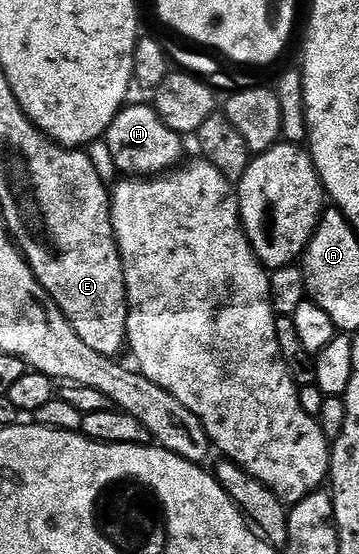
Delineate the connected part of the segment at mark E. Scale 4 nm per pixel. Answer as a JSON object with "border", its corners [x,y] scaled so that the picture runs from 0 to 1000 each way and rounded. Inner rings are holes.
{"border":[[[181,267],[170,278],[145,278],[145,285],[156,285],[156,292],[145,292],[145,307],[134,307],[134,292],[123,292],[123,285],[111,285],[111,300],[100,300],[100,343],[111,343],[111,365],[123,365],[123,379],[134,379],[128,401],[145,401],[145,422],[156,422],[156,437],[167,437],[167,451],[178,451],[178,458],[167,458],[167,473],[97,473],[89,486],[120,529],[198,585],[203,605],[223,610],[240,628],[292,646],[320,648],[323,637],[348,630],[357,606],[345,478],[334,475],[334,451],[312,419],[304,338],[290,338],[265,296],[234,278],[242,276],[223,267]]]}

